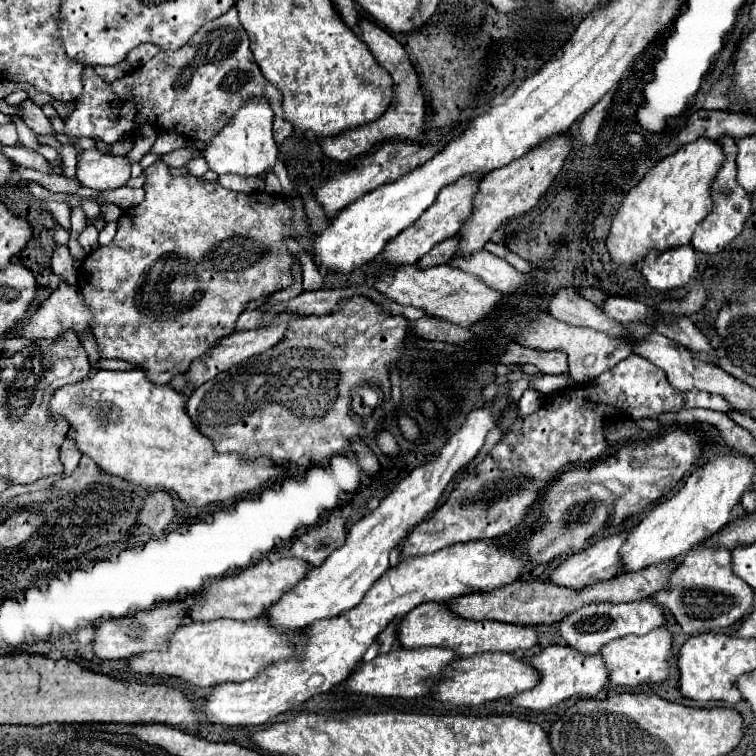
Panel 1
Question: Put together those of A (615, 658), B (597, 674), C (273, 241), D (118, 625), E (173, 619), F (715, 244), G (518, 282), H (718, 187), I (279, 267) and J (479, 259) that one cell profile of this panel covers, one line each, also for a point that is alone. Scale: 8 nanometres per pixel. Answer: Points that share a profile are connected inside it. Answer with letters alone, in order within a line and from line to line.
A
B
C I
D E
F H
G J

